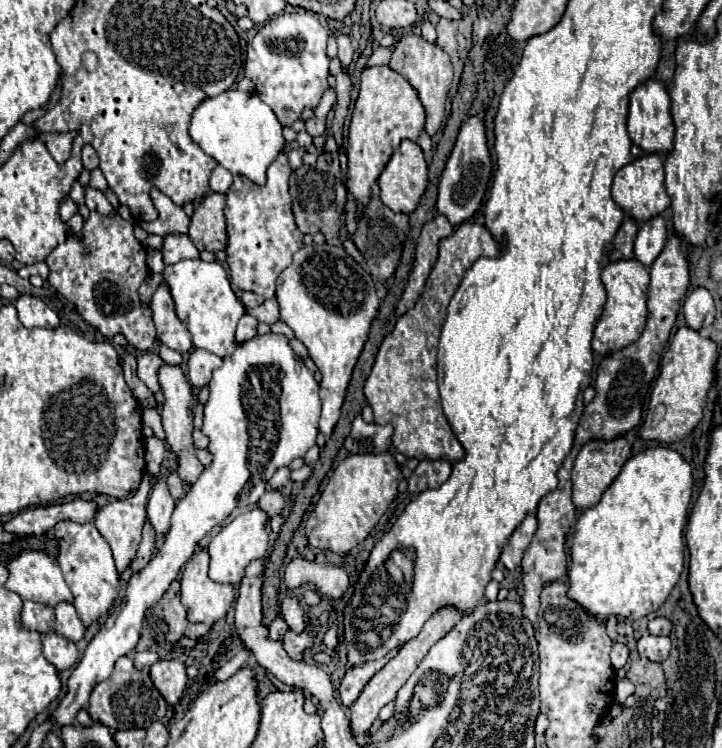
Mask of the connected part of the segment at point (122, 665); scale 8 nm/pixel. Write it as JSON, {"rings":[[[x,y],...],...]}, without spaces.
{"rings":[[[120,656],[116,660],[114,672],[108,680],[94,686],[90,700],[88,700],[88,712],[92,720],[106,724],[112,730],[128,730],[128,728],[148,728],[154,720],[162,720],[166,716],[168,704],[162,698],[162,694],[156,690],[152,678],[140,670],[134,668],[134,662],[130,656]]]}

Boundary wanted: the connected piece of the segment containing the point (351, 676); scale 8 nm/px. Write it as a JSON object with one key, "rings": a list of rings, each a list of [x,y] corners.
{"rings":[[[396,646],[394,650],[390,650],[384,658],[380,660],[372,660],[372,662],[362,662],[358,666],[352,666],[346,670],[346,676],[342,678],[340,684],[340,700],[344,706],[352,706],[356,702],[356,698],[360,696],[360,692],[364,690],[364,686],[368,684],[368,680],[396,654],[400,646]]]}

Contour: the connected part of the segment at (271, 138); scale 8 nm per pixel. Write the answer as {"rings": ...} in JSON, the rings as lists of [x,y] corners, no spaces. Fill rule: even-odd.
{"rings":[[[226,90],[214,98],[206,98],[192,112],[190,138],[220,166],[232,174],[246,176],[254,184],[266,184],[266,168],[282,152],[282,124],[268,104],[252,92]]]}

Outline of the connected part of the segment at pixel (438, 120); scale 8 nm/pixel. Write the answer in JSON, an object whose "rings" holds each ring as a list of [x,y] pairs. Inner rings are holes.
{"rings":[[[408,34],[408,36],[402,36],[402,40],[394,46],[394,52],[390,58],[390,68],[396,70],[398,74],[402,74],[418,92],[418,96],[426,108],[426,132],[432,136],[442,126],[444,104],[446,104],[446,96],[448,96],[448,90],[452,84],[452,64],[450,64],[448,54],[438,44],[432,44],[416,34]]]}

